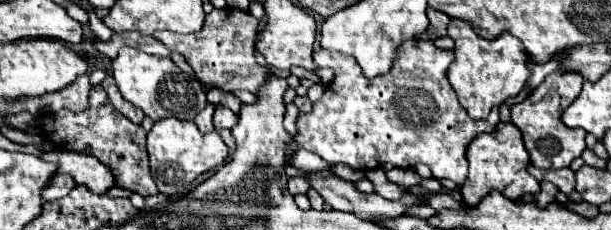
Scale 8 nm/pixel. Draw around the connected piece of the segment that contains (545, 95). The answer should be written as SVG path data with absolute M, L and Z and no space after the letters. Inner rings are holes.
M555 71L549 74L545 80L522 103L512 107L512 123L522 131L524 145L530 153L532 165L540 169L562 169L570 167L570 163L582 155L586 149L586 131L582 129L570 129L562 125L562 113L564 109L578 97L582 89L584 77L578 71Z

